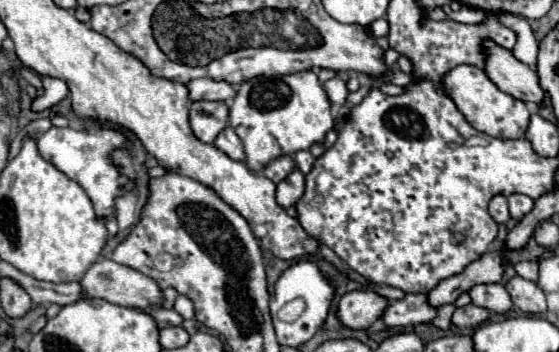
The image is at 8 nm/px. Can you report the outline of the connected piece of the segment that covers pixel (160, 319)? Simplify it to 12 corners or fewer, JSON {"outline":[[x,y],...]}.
{"outline":[[150,310],[160,328],[180,326],[184,318],[176,310]]}

